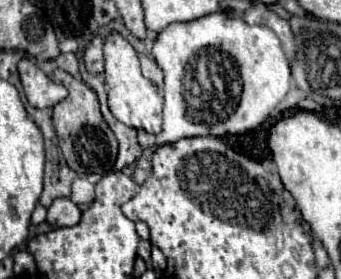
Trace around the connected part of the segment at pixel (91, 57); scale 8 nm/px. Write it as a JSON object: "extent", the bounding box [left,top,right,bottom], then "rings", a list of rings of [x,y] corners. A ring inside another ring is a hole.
{"extent":[85,34,105,74],"rings":[[[97,34],[93,36],[93,40],[89,42],[87,50],[85,50],[85,64],[87,64],[87,70],[91,74],[103,74],[103,42],[105,42],[105,36]]]}

